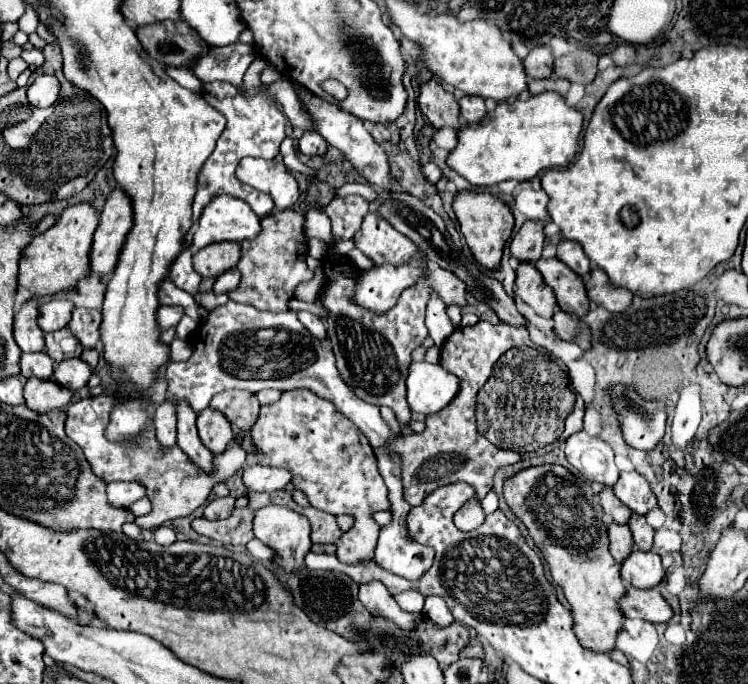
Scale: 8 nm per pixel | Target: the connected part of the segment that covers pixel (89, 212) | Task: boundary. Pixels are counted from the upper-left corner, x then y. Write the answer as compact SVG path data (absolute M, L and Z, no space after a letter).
M75 203L67 207L51 229L33 235L31 243L23 249L19 259L19 285L27 287L33 297L53 297L63 291L73 291L79 277L87 275L89 249L97 225L99 211L91 203Z

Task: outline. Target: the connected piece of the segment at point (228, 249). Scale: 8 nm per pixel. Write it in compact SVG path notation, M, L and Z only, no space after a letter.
M213 243L193 255L193 267L201 277L219 277L233 269L241 257L239 243Z

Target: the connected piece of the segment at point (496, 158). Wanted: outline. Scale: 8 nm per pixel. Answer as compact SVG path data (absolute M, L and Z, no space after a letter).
M541 93L529 101L503 101L479 123L457 131L457 145L447 157L447 165L471 185L497 185L507 179L529 181L541 169L565 167L577 153L583 115L565 105L557 93Z

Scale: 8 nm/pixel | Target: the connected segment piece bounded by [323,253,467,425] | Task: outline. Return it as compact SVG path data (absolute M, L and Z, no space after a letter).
M325 253L323 257L323 269L327 275L325 289L323 291L323 305L329 309L327 317L327 335L331 339L331 347L337 359L337 369L343 377L343 381L351 387L351 391L379 407L391 407L397 421L401 425L407 425L411 421L411 411L405 401L405 379L407 369L411 365L411 351L417 349L427 339L427 327L425 327L425 307L427 299L431 297L431 291L443 299L443 303L465 307L467 305L467 287L457 277L451 275L451 271L443 269L431 269L425 279L419 279L415 287L409 287L401 293L397 305L389 309L385 315L371 315L369 311L363 311L361 307L355 307L351 303L351 291L355 287L355 267L347 263L341 255Z

